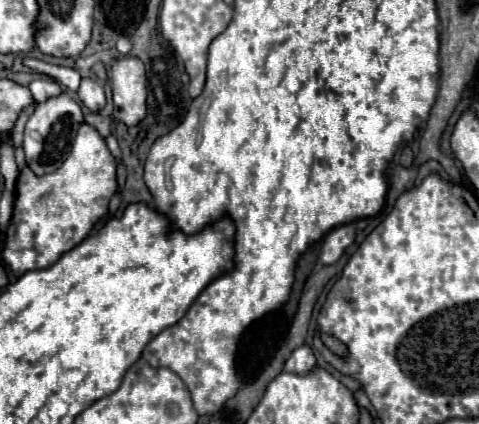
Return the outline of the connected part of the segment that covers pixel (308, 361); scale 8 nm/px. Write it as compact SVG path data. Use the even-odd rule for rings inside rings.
M302 345L302 347L296 347L296 349L292 351L292 355L288 357L288 361L284 363L284 371L304 375L304 373L308 373L314 365L316 365L316 357L314 357L312 349L306 347L306 345Z

